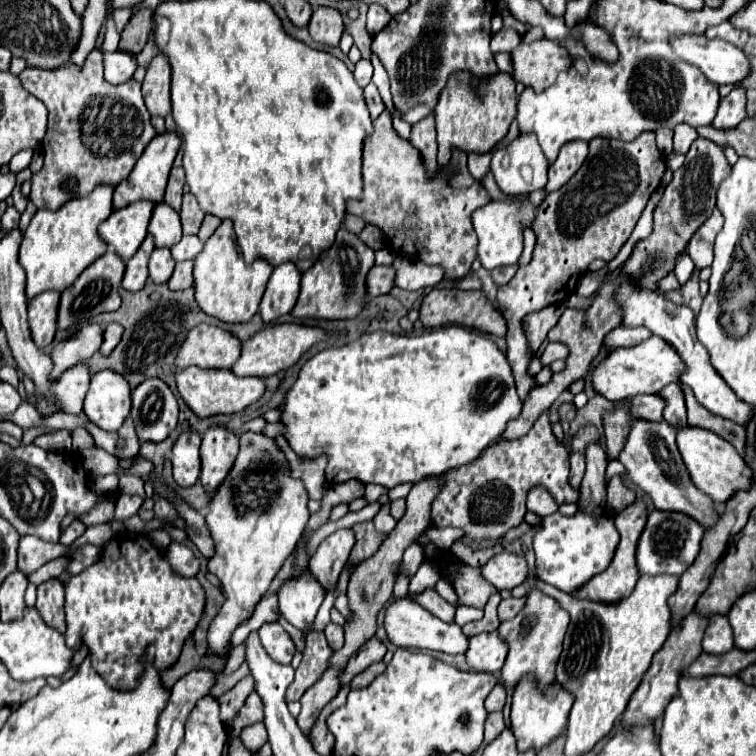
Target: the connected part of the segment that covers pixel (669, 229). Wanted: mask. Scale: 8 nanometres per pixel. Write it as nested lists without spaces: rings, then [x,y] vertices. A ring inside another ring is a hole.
[[[698,137],[690,151],[686,153],[684,165],[674,171],[672,181],[664,187],[662,199],[654,209],[654,231],[650,237],[638,241],[632,249],[630,259],[626,261],[626,267],[622,269],[622,275],[630,275],[636,279],[642,287],[656,289],[658,281],[668,275],[668,271],[674,269],[674,259],[680,251],[686,249],[690,237],[696,233],[696,229],[712,215],[716,207],[716,191],[722,183],[732,173],[732,167],[724,155],[722,147],[716,147],[710,139]]]

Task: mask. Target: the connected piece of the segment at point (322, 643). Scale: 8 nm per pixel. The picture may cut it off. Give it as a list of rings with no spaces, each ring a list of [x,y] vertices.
[[[312,631],[306,637],[306,649],[300,667],[296,669],[296,679],[286,691],[286,701],[298,701],[308,687],[312,687],[328,669],[332,649],[324,639],[324,631]]]

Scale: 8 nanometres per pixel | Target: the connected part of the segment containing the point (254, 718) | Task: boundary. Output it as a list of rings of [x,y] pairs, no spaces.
[[[252,693],[252,695],[246,699],[244,707],[240,709],[238,717],[236,717],[232,723],[228,723],[228,729],[230,729],[230,735],[232,735],[232,737],[236,737],[236,735],[240,733],[240,729],[242,729],[242,727],[263,721],[264,703],[260,703],[260,695]]]

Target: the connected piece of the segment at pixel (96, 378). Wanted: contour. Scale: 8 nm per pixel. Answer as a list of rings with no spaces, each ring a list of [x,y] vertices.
[[[98,371],[92,375],[84,411],[94,425],[104,431],[118,431],[132,409],[132,389],[116,371]]]

